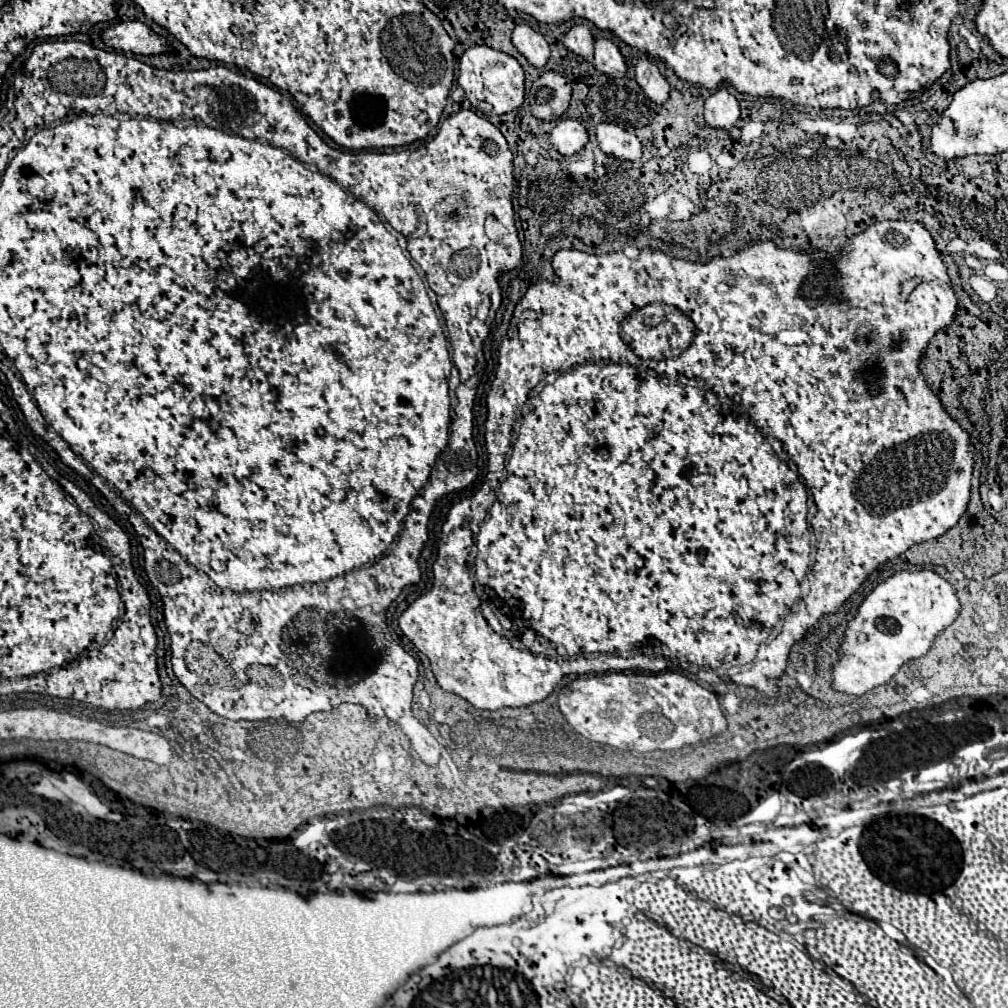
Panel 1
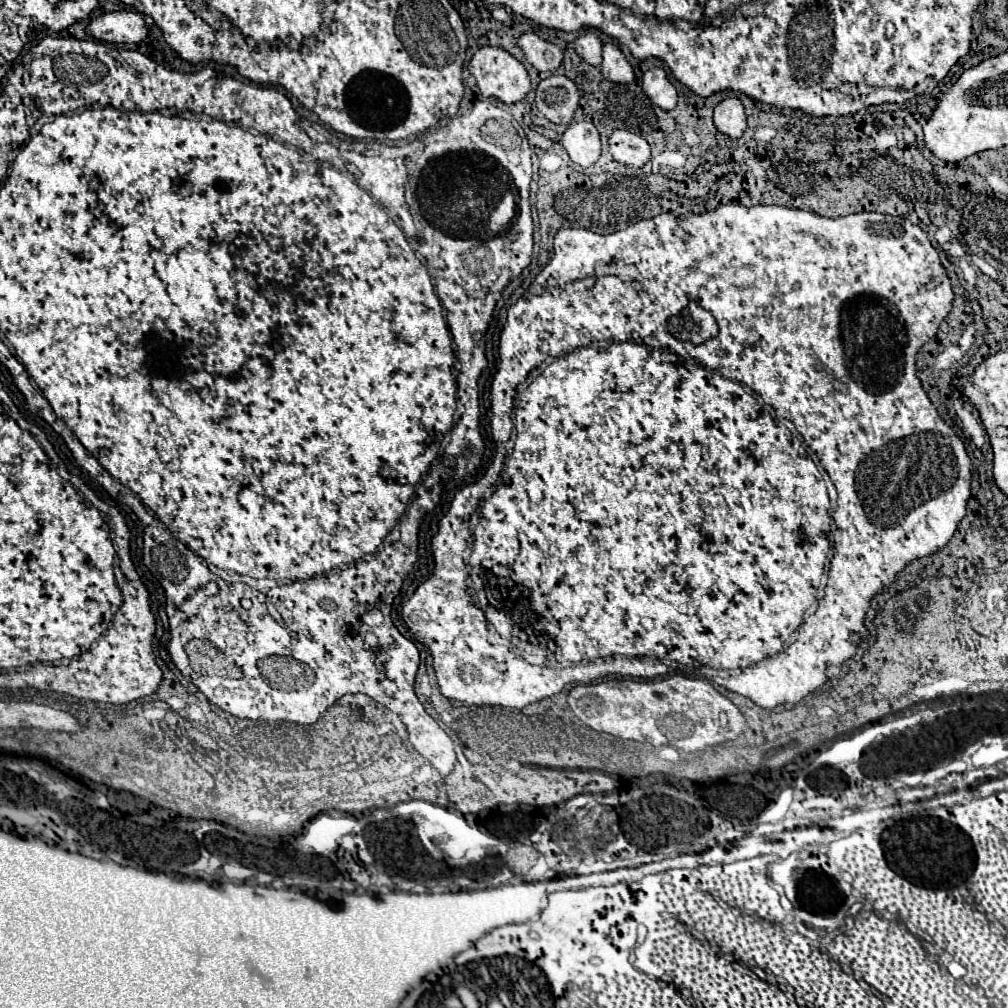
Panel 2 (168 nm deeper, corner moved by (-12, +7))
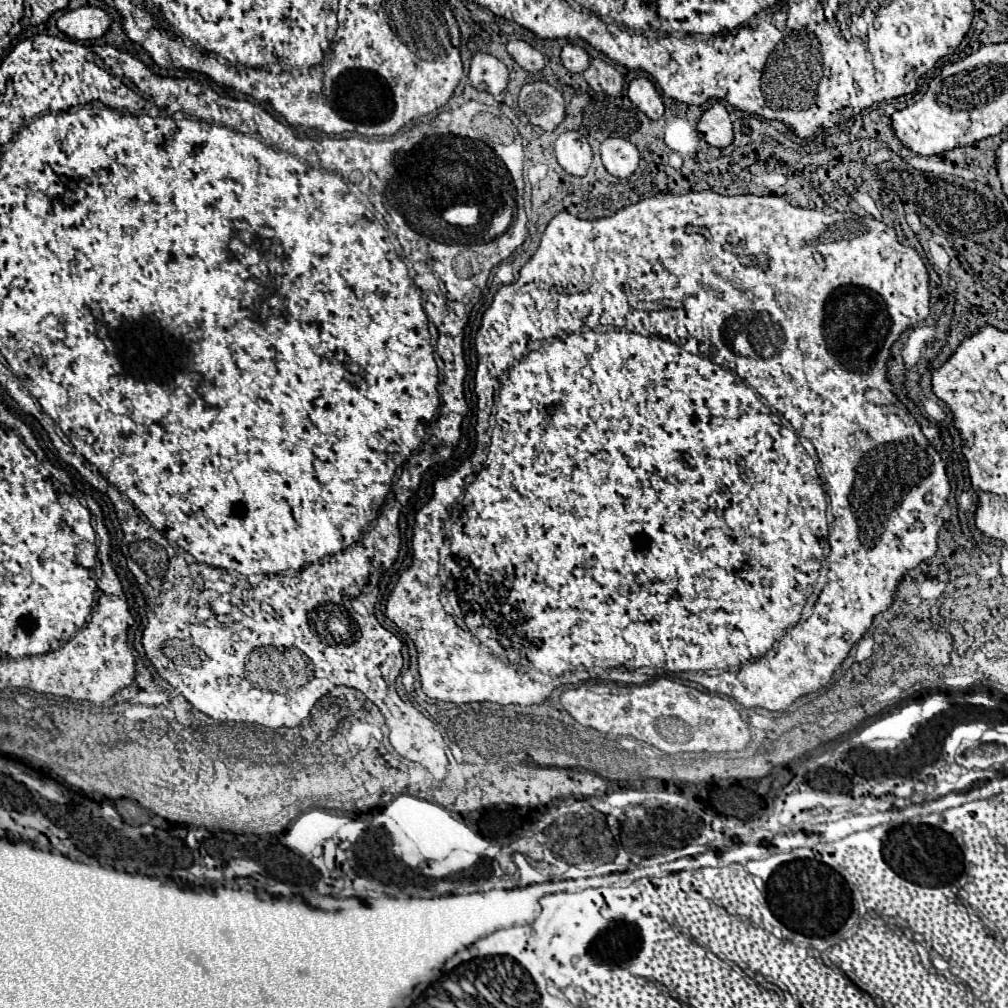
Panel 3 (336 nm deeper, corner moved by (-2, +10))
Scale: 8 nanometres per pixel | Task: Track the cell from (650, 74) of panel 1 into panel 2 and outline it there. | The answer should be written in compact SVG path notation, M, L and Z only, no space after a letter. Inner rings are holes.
M649 68L643 74L643 90L661 110L673 110L677 106L677 92L663 68Z

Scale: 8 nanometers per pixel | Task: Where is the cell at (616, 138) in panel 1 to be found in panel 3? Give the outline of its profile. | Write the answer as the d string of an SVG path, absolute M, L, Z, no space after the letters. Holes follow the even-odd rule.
M609 137L601 143L601 159L605 169L615 177L629 177L637 171L639 151L623 137Z

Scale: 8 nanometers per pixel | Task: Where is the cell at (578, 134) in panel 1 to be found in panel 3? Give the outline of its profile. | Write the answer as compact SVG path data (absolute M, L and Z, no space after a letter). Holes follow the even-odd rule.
M563 131L555 141L555 155L559 165L575 177L585 175L593 161L589 141L579 131Z

